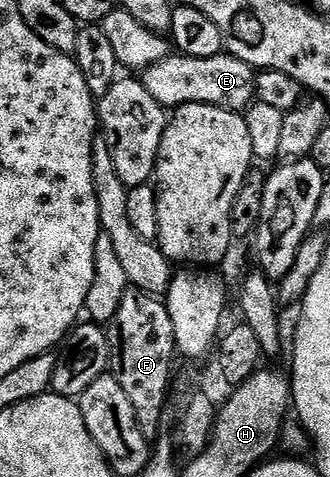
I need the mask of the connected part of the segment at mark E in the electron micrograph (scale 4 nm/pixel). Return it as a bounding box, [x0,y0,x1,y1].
[142,52,256,111]

